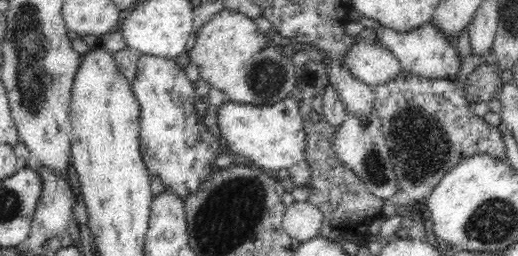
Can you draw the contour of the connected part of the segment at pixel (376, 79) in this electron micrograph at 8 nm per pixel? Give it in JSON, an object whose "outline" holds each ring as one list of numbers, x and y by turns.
{"outline":[[358,40,343,55,343,66,360,82,370,86,387,83,404,73,399,59,380,43]]}

